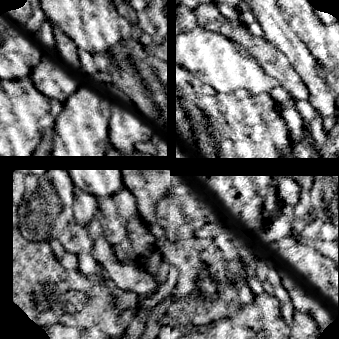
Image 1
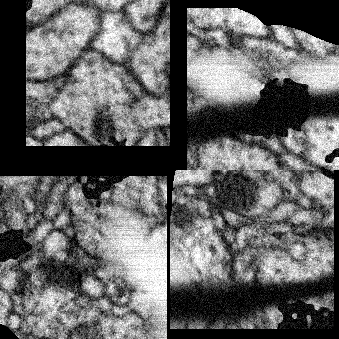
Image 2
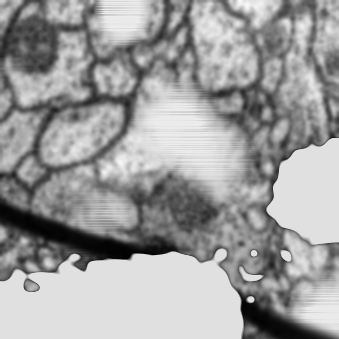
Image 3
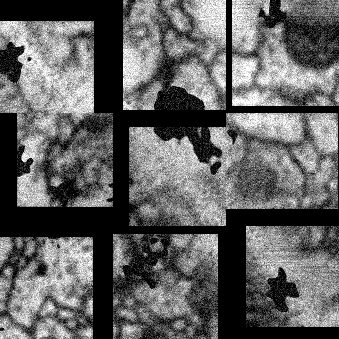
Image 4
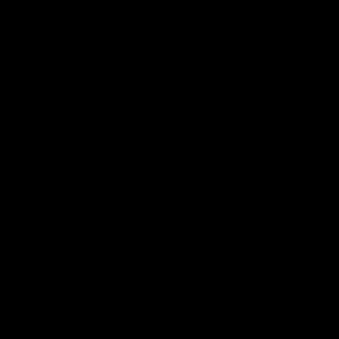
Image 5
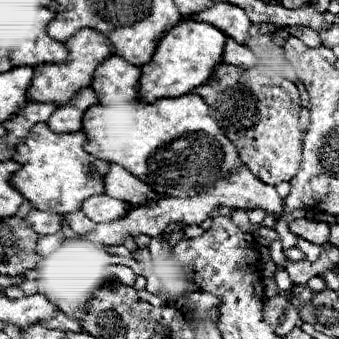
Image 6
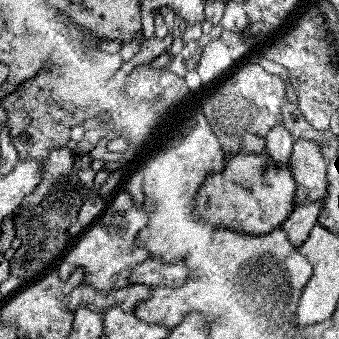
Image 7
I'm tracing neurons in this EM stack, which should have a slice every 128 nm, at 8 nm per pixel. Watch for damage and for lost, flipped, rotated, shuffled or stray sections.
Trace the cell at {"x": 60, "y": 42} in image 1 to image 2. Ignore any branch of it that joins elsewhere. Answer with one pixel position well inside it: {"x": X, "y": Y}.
{"x": 301, "y": 168}

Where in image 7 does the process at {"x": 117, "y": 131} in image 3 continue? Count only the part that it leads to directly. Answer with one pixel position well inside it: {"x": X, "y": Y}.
{"x": 255, "y": 191}

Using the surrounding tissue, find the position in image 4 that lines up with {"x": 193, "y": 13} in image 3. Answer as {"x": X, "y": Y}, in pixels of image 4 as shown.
{"x": 154, "y": 5}

